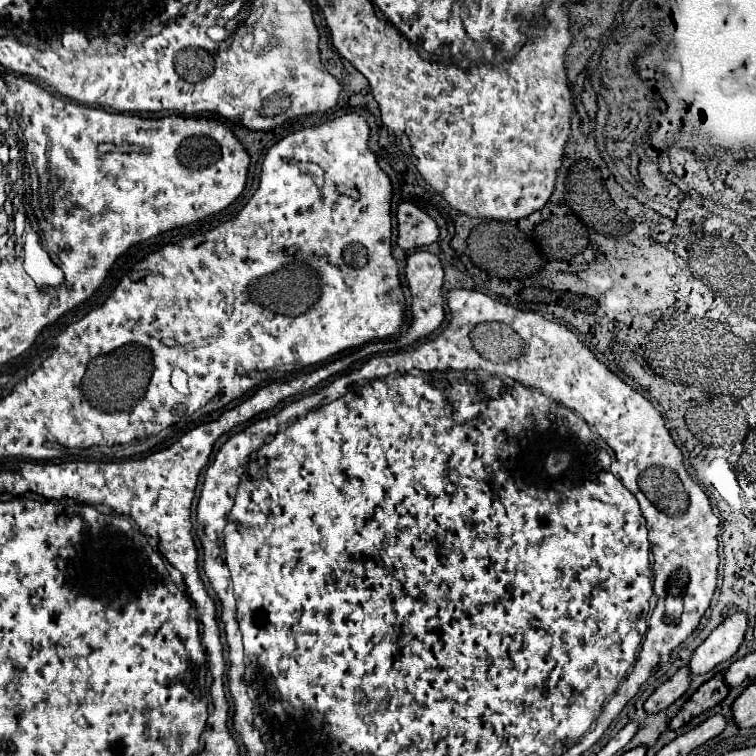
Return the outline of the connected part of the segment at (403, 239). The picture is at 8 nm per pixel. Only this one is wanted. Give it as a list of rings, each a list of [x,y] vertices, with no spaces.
[[[401,202],[397,206],[397,244],[405,252],[433,244],[437,238],[439,228],[429,214],[413,202]]]

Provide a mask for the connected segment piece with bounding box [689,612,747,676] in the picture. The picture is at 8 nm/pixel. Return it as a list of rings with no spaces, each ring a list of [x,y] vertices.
[[[737,612],[729,616],[723,624],[719,624],[707,640],[693,652],[693,658],[689,662],[691,674],[705,674],[713,670],[717,664],[729,660],[739,644],[743,642],[743,634],[747,630],[747,618],[743,612]]]

